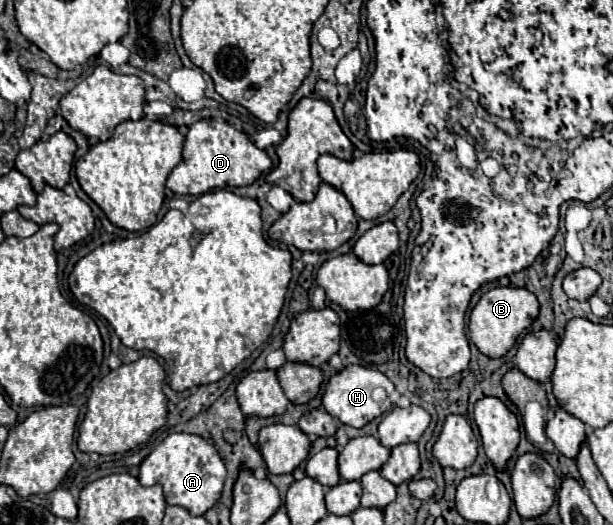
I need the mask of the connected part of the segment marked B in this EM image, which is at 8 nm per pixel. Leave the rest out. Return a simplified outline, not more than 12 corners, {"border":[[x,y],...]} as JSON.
{"border":[[496,285],[470,313],[470,339],[502,357],[532,325],[538,299]]}

